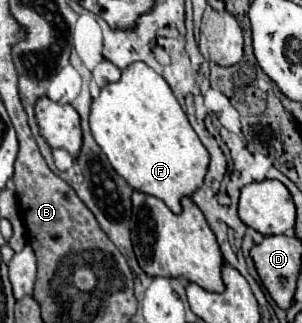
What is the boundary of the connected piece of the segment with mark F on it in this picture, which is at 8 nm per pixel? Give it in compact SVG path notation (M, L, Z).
M142 62L130 64L118 82L100 88L100 96L90 106L90 128L114 170L134 190L160 198L174 214L182 212L180 198L192 196L206 176L208 150L198 140L166 80Z

